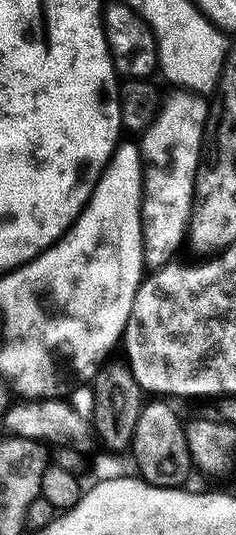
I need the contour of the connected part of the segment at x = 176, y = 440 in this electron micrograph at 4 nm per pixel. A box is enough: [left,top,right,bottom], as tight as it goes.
[130,401,194,487]

